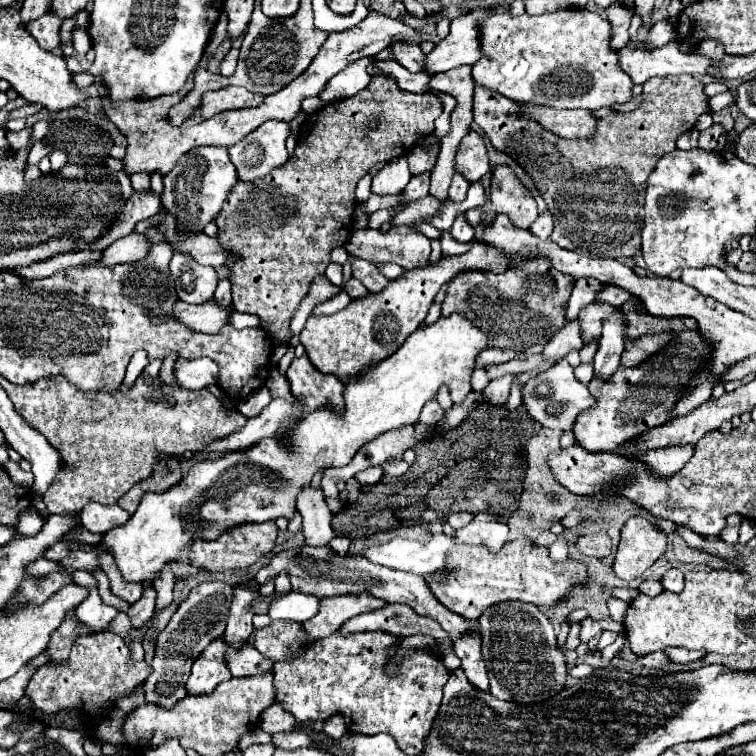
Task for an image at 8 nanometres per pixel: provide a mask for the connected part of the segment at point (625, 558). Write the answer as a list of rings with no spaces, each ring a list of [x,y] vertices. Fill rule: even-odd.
[[[632,517],[626,521],[626,525],[622,527],[622,539],[614,557],[614,573],[624,579],[624,581],[634,581],[638,579],[662,553],[666,551],[666,535],[664,531],[660,531],[656,525],[652,525],[650,521],[642,519],[642,517]]]

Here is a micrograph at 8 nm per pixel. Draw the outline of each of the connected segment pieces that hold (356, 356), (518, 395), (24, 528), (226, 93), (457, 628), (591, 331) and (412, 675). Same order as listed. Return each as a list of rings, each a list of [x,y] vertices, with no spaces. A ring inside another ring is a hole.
[[[472,241],[466,253],[446,255],[436,263],[428,261],[424,267],[406,269],[398,279],[390,279],[390,283],[380,293],[368,293],[366,297],[352,299],[344,309],[334,315],[310,315],[306,327],[300,333],[300,343],[304,345],[308,359],[322,373],[332,373],[342,383],[346,383],[348,377],[362,373],[364,367],[368,367],[370,363],[378,363],[378,359],[386,359],[386,355],[392,355],[420,327],[440,287],[454,279],[458,273],[502,273],[532,259],[536,259],[536,255],[506,253],[484,241]]]
[[[516,377],[512,381],[512,389],[510,389],[510,403],[508,403],[508,409],[516,409],[520,403],[522,403],[522,383],[516,383]]]
[[[30,507],[30,509],[26,509],[26,511],[20,513],[16,531],[18,531],[18,533],[24,533],[26,536],[34,536],[40,529],[42,529],[42,525],[44,525],[42,517]]]
[[[226,87],[218,91],[210,91],[202,97],[202,117],[210,119],[220,111],[228,109],[244,109],[244,107],[258,107],[258,103],[264,103],[264,95],[250,93],[242,87]]]
[[[328,547],[286,549],[286,551],[280,551],[280,553],[274,553],[270,557],[270,561],[264,567],[260,567],[260,571],[256,573],[256,581],[262,585],[266,581],[274,581],[280,573],[286,573],[290,577],[294,591],[300,591],[300,593],[306,593],[306,595],[314,595],[318,599],[330,597],[330,595],[348,595],[348,593],[368,591],[370,595],[374,595],[378,599],[386,599],[386,603],[404,603],[404,605],[412,607],[418,615],[426,615],[426,617],[436,619],[448,631],[448,635],[452,639],[462,635],[462,631],[478,629],[478,623],[466,621],[460,615],[454,615],[454,611],[446,609],[434,597],[434,593],[430,591],[430,587],[424,581],[424,577],[410,575],[406,571],[396,571],[396,569],[372,563],[366,557],[344,559],[340,555],[332,555],[328,551]]]
[[[590,303],[588,307],[584,307],[584,309],[578,313],[584,343],[600,337],[602,319],[606,317],[606,311],[614,311],[614,307],[610,307],[610,305],[600,305],[600,303]]]
[[[378,631],[352,635],[352,637],[330,635],[326,639],[320,639],[318,643],[310,645],[300,657],[274,663],[274,685],[278,687],[278,701],[300,723],[310,719],[328,719],[330,715],[340,713],[346,719],[348,731],[364,733],[364,735],[388,733],[394,737],[398,747],[406,751],[406,755],[418,755],[424,747],[424,739],[432,727],[434,715],[438,713],[438,707],[442,701],[442,687],[448,681],[450,671],[446,671],[438,655],[432,655],[426,651],[408,651],[408,655],[402,661],[400,675],[388,677],[386,675],[388,653],[394,643],[396,643],[396,637],[378,633]],[[410,659],[418,659],[418,661],[410,667]]]

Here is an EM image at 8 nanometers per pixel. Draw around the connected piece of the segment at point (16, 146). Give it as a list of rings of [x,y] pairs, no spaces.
[[[24,127],[22,131],[6,131],[10,151],[30,149],[30,137],[32,137],[32,127]]]

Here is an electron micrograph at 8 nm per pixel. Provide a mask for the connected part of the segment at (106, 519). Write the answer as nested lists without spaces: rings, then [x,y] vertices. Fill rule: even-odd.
[[[86,503],[82,509],[82,525],[90,533],[106,533],[114,527],[124,525],[130,519],[130,513],[118,505],[102,505],[102,503]]]

